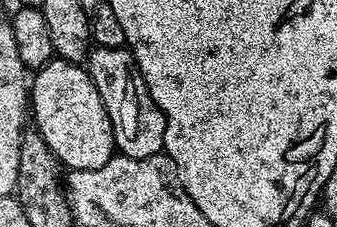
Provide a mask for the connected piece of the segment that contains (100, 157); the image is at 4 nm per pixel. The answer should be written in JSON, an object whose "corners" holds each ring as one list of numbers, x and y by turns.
{"corners":[[52,59,34,70,29,85,29,113,33,121,35,117,34,128,41,139,45,139,49,151,53,151,60,166,68,170,105,167,116,152,105,103,101,95,97,95,97,87,82,64]]}

